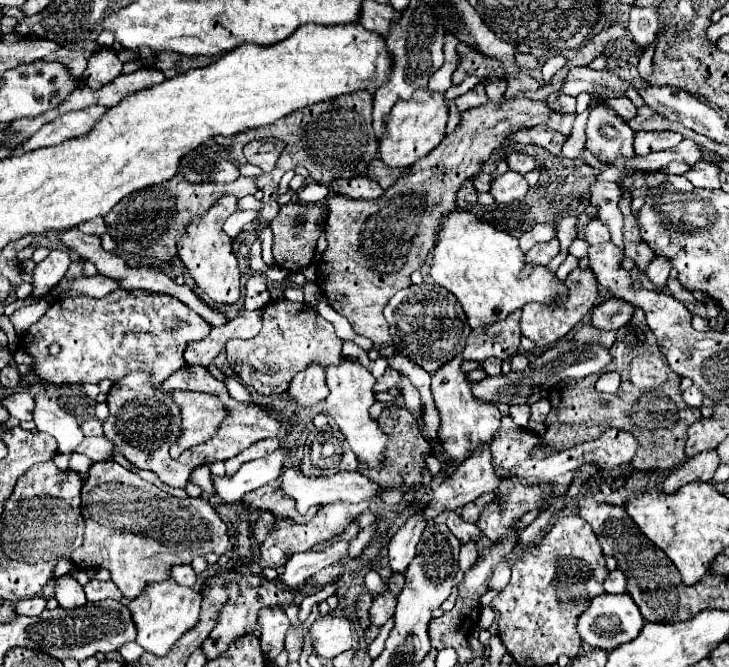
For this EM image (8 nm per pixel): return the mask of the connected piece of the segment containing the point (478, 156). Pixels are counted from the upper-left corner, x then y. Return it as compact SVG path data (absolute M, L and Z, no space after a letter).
M519 97L501 99L499 103L489 101L481 107L461 113L461 121L455 127L455 131L449 133L439 143L439 147L435 147L435 151L419 159L419 163L411 167L409 175L399 177L395 185L391 185L379 199L357 201L357 199L347 199L345 195L329 195L327 197L329 215L327 215L327 225L325 225L327 249L321 255L321 263L317 267L317 279L315 279L327 303L351 323L357 335L369 337L375 343L375 349L379 351L379 355L389 357L393 353L393 339L389 335L389 323L383 317L383 307L389 303L395 291L411 285L411 273L425 263L429 251L435 245L435 225L447 211L455 209L457 191L479 173L479 169L489 159L493 149L497 149L509 133L515 133L523 127L547 125L567 137L571 133L573 119L575 115L559 115L551 111L545 101L537 103L537 101L519 99Z

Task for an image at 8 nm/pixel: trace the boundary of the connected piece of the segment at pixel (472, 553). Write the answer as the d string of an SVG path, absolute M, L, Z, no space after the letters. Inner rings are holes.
M467 543L461 545L461 555L459 555L459 569L467 571L477 559L477 543Z

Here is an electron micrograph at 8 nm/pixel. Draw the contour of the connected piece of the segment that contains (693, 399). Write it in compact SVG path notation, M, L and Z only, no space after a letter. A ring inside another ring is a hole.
M689 387L685 393L683 393L683 399L685 399L685 403L687 405L697 405L697 407L701 407L701 403L703 403L703 391L699 391L699 387Z

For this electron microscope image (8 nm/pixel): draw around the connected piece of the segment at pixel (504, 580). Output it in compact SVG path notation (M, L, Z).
M503 559L503 561L499 563L499 567L493 571L493 579L489 581L491 589L503 589L503 587L509 583L509 577L511 577L511 567L509 567L509 563Z

